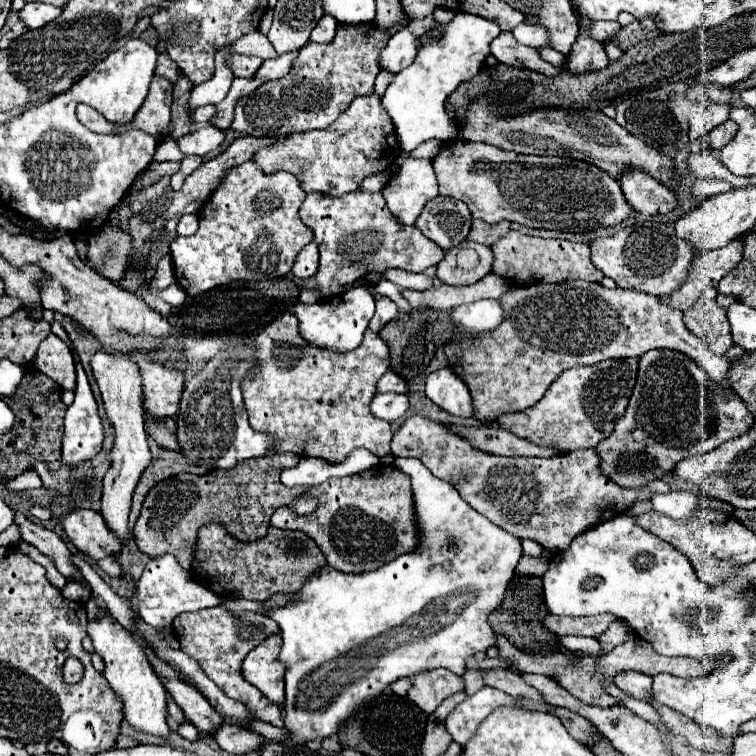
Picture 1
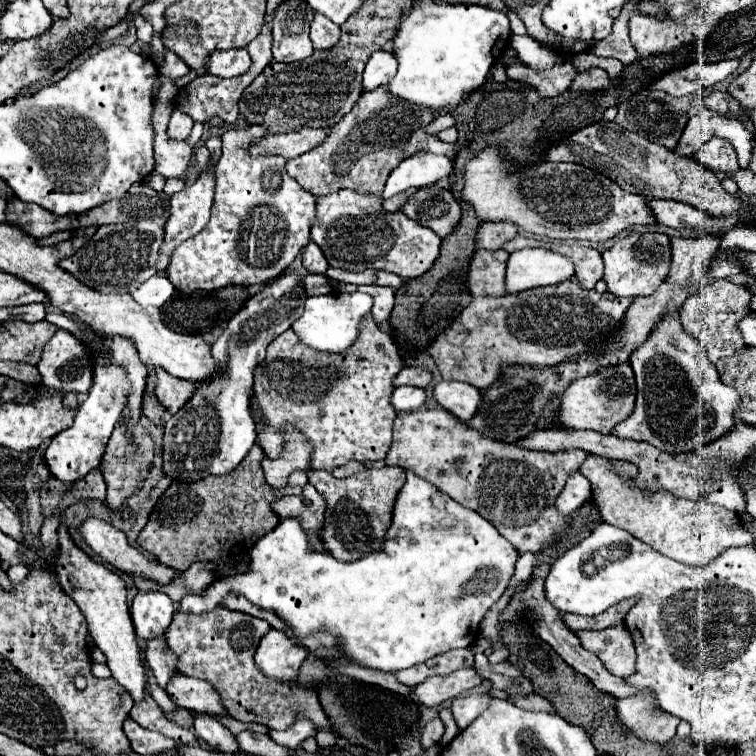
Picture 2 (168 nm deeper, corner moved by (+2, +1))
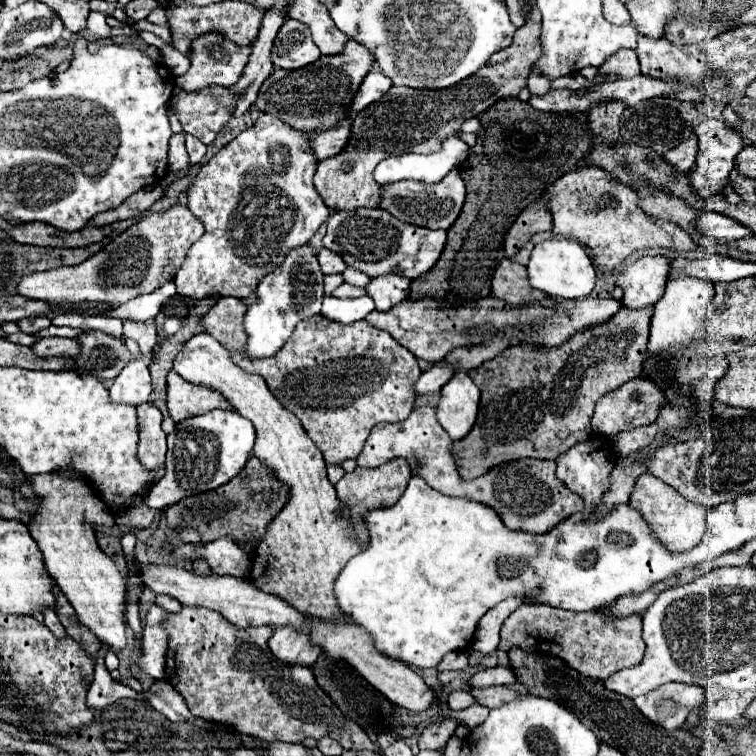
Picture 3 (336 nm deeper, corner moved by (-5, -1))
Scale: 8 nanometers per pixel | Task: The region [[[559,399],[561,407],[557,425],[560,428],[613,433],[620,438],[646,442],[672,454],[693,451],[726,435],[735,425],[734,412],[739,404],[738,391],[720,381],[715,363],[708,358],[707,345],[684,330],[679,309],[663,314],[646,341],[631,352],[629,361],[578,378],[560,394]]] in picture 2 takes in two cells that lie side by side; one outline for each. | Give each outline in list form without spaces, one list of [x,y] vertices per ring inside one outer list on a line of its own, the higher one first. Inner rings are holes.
[[[679,309],[663,314],[646,341],[631,352],[629,361],[637,385],[636,402],[630,417],[614,427],[615,436],[646,442],[663,452],[675,454],[701,448],[733,429],[736,420],[734,412],[739,404],[738,391],[720,381],[715,363],[708,358],[707,345],[684,330]]]
[[[630,361],[603,367],[595,374],[578,378],[560,394],[561,407],[557,414],[557,425],[563,429],[613,433],[616,424],[627,420],[634,412],[636,394],[637,385]]]

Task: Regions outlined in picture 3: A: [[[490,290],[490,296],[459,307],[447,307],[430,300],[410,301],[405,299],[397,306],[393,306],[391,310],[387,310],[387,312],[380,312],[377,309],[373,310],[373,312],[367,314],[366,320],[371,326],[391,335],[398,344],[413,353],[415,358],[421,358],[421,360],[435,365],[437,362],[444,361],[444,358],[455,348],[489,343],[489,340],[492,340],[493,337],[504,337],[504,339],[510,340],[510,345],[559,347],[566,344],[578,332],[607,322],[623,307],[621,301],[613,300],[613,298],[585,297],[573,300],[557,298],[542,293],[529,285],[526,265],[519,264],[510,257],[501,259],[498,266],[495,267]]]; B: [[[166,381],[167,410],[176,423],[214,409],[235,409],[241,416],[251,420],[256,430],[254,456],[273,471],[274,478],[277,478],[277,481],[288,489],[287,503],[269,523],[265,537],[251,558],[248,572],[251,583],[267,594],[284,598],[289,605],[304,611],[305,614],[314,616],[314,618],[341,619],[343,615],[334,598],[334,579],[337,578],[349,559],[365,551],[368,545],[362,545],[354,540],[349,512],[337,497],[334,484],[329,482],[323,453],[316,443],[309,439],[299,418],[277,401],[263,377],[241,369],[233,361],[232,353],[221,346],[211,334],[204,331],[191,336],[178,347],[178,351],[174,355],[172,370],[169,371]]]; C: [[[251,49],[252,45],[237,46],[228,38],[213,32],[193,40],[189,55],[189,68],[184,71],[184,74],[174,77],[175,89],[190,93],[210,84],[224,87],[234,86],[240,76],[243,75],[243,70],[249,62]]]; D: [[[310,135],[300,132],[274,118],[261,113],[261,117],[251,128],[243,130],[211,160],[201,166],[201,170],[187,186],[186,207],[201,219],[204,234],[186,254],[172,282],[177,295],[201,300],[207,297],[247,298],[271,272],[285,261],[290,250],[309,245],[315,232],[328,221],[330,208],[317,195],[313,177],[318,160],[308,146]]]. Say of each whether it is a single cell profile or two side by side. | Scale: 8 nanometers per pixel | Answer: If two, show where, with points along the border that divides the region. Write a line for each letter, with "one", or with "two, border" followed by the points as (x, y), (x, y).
A: two, border (491, 295), (514, 304), (524, 303), (532, 299), (540, 299), (548, 295)
B: two, border (172, 368), (187, 381), (216, 390), (232, 408)
C: one
D: one

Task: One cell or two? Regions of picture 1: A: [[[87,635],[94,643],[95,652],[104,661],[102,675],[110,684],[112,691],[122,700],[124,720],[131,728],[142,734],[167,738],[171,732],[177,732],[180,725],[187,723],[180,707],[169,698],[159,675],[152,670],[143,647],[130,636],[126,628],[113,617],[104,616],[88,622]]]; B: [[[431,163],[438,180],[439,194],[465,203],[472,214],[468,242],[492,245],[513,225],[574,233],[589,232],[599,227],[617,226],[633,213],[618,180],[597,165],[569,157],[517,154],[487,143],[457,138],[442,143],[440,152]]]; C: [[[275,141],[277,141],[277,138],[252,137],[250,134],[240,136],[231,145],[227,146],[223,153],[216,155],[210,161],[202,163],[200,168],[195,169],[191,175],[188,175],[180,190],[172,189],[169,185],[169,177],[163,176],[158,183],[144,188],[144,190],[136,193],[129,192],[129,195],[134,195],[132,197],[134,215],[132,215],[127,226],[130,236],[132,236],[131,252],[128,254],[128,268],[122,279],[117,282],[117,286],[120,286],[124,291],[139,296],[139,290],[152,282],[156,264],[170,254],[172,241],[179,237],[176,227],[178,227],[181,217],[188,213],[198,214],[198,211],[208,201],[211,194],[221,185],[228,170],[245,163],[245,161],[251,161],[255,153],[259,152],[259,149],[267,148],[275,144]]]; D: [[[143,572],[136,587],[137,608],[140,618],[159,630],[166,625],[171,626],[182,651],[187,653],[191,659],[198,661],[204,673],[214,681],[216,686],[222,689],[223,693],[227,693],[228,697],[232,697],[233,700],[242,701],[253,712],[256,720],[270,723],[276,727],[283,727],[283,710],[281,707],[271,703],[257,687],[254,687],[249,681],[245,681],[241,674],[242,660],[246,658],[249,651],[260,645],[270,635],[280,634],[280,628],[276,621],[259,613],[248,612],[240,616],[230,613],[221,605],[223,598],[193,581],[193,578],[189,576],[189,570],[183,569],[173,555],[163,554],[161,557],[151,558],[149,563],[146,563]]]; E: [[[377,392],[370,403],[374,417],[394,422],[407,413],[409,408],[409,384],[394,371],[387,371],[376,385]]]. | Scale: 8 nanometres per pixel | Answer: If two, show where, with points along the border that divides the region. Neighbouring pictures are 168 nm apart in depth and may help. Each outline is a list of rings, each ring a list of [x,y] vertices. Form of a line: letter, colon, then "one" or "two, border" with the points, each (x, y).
A: two, border (169, 698), (166, 703), (166, 719), (171, 731)
B: two, border (473, 218), (477, 217), (489, 223), (506, 219), (512, 225)
C: one
D: two, border (220, 604), (199, 608), (195, 611), (181, 612), (172, 621), (171, 626)
E: two, border (377, 392), (393, 391), (406, 394)

